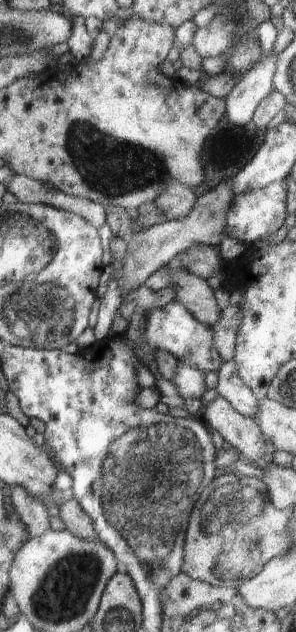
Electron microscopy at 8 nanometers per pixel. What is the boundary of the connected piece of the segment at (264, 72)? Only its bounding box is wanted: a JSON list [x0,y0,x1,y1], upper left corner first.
[224,52,277,127]

